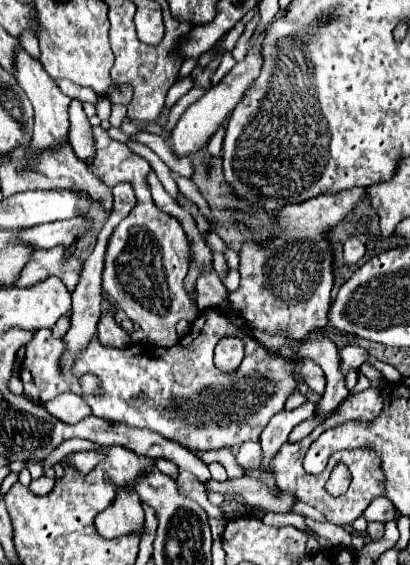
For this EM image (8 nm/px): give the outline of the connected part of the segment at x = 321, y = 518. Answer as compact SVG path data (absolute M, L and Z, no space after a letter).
M296 499L294 506L292 507L292 513L298 513L301 515L308 516L318 522L327 522L324 514L316 510L316 508L301 502L300 500Z

